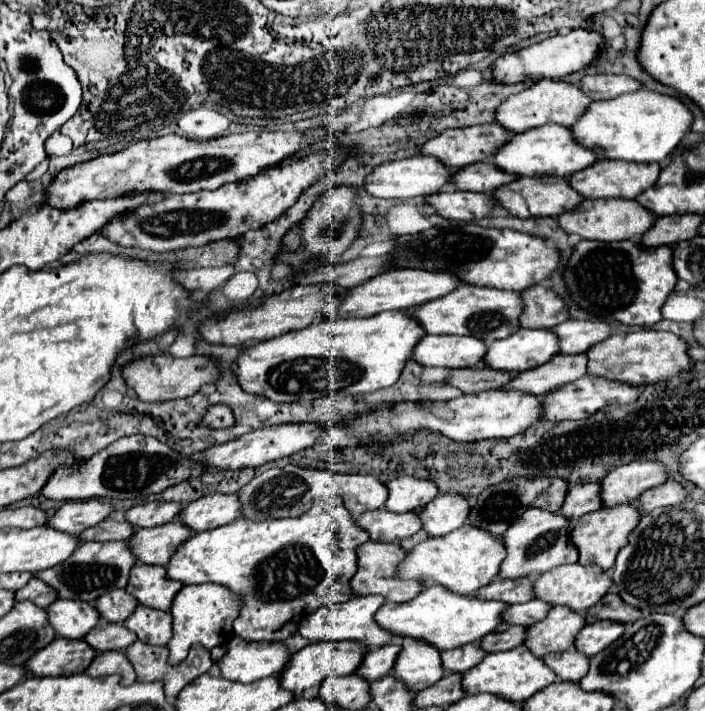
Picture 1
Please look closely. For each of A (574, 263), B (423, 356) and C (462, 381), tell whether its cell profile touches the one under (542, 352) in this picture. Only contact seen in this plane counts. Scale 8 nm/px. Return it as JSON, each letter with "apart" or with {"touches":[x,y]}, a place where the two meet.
{"A":"apart","B":{"touches":[485,354]},"C":{"touches":[498,369]}}

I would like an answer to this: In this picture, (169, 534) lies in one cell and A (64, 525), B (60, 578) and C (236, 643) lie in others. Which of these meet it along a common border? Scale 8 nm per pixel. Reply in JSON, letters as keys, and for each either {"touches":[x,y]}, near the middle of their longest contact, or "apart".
{"A":"apart","B":{"touches":[131,552]},"C":"apart"}

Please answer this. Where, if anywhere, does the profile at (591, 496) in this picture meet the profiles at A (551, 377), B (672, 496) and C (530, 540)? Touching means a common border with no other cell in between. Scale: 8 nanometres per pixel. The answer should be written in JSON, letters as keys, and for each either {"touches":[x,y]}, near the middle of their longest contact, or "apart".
{"A":"apart","B":"apart","C":{"touches":[566,517]}}

